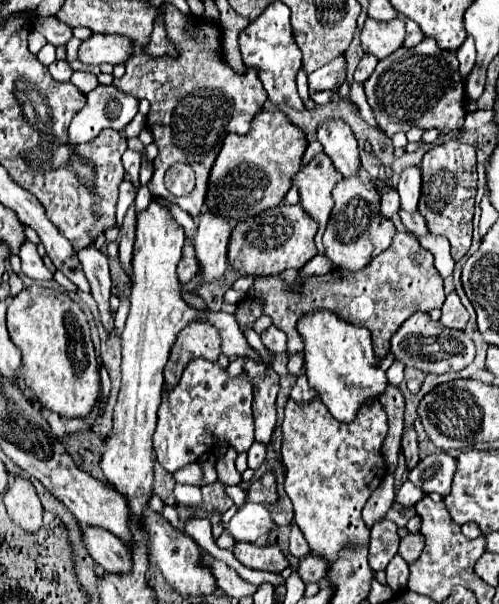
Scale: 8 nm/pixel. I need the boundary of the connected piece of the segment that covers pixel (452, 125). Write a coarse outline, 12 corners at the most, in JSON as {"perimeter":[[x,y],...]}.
{"perimeter":[[432,39],[380,59],[364,83],[378,127],[452,133],[458,61]]}

